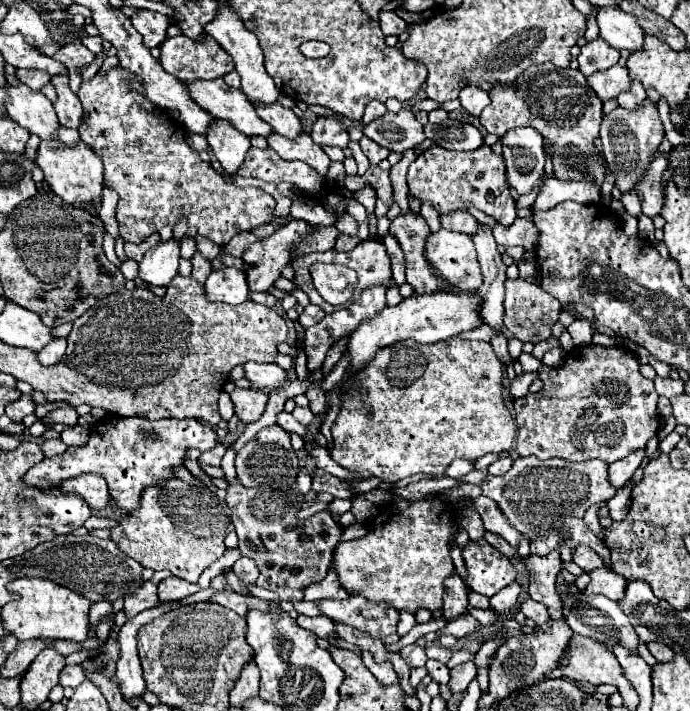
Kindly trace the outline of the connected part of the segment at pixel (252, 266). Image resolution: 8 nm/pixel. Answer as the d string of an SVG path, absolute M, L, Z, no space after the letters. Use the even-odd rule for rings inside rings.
M290 220L272 236L250 244L250 248L246 248L242 254L248 288L254 292L266 292L280 276L280 270L290 262L290 250L294 242L310 232L312 226L308 222Z

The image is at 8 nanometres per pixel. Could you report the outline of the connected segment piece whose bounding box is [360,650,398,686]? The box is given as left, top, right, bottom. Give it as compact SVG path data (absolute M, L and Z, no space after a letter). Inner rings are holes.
M360 650L360 654L362 654L362 660L364 660L364 664L366 664L366 668L378 678L378 682L382 682L382 684L396 684L398 682L398 676L396 676L396 672L394 672L394 668L392 668L392 662L382 662L382 664L378 664L376 660L374 660L374 656L372 656L372 652L368 652L368 650Z

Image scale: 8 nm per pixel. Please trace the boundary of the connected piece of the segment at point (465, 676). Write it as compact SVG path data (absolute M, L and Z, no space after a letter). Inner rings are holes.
M466 662L466 664L460 664L460 666L456 666L456 668L452 668L450 670L450 682L448 682L448 686L452 688L452 692L464 692L466 688L468 688L468 684L476 678L476 672L478 672L478 668L476 668L476 664L474 662Z

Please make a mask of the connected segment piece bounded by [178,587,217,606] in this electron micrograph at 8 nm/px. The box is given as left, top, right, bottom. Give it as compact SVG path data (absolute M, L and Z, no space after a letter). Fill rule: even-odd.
M206 588L203 590L198 591L196 594L192 594L187 596L186 598L178 601L178 606L186 606L197 602L207 601L209 600L214 594L216 594L216 590L212 588Z

